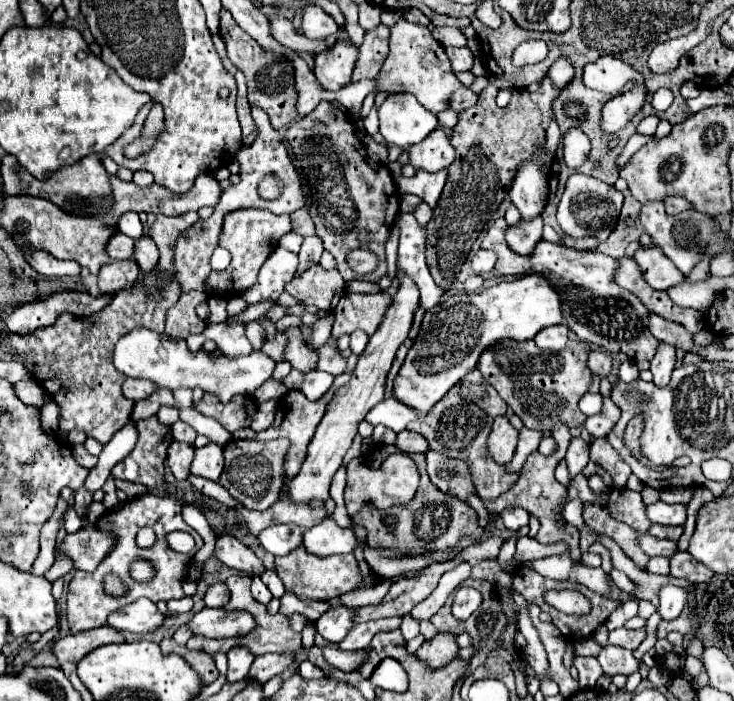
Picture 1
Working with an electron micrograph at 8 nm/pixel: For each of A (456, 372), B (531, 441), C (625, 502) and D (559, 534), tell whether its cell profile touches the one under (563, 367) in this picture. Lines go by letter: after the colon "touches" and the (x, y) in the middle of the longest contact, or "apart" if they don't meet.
A: touches (497, 342)
B: touches (532, 428)
C: apart
D: touches (561, 422)

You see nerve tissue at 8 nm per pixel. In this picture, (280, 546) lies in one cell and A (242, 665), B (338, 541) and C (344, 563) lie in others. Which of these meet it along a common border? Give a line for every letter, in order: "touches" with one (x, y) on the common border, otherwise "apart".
A: apart
B: touches (302, 537)
C: touches (289, 552)

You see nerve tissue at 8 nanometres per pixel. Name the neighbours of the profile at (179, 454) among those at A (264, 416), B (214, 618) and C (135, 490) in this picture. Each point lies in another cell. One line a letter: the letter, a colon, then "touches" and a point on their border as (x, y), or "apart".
A: apart
B: apart
C: apart

